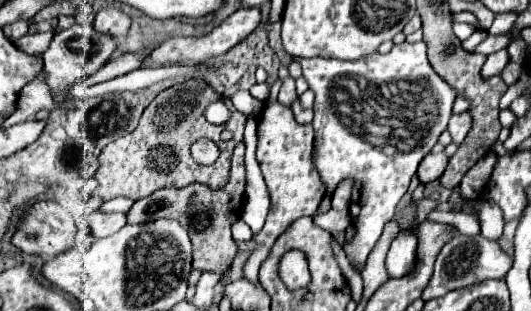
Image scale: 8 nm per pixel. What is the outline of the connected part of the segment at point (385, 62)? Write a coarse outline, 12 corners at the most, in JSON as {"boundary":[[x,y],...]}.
{"boundary":[[402,42],[298,60],[314,164],[354,178],[358,270],[452,116],[456,90]]}

